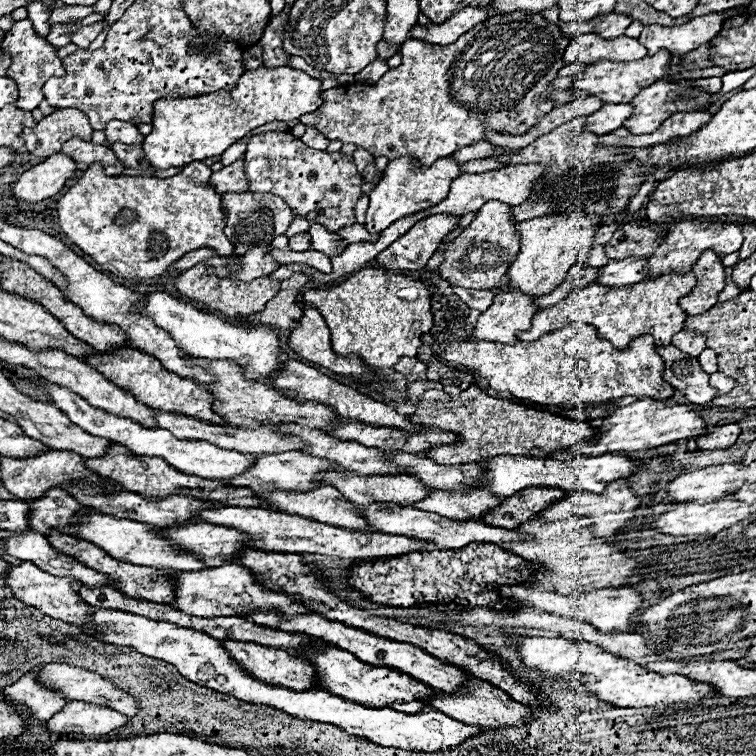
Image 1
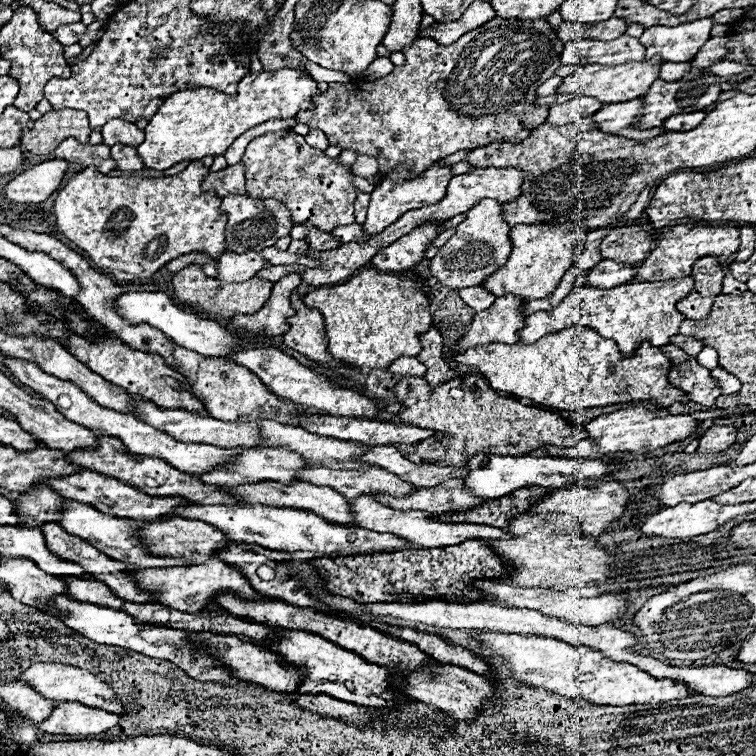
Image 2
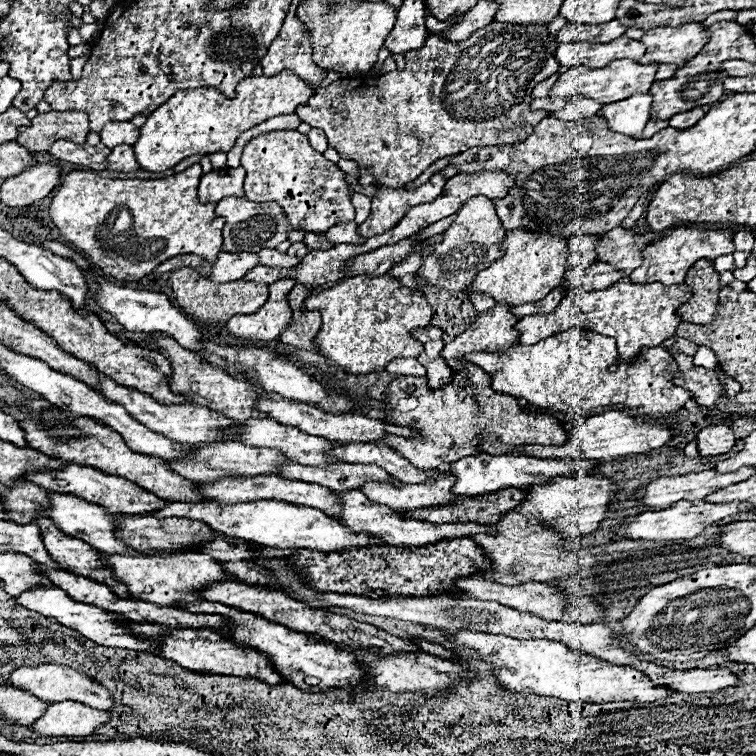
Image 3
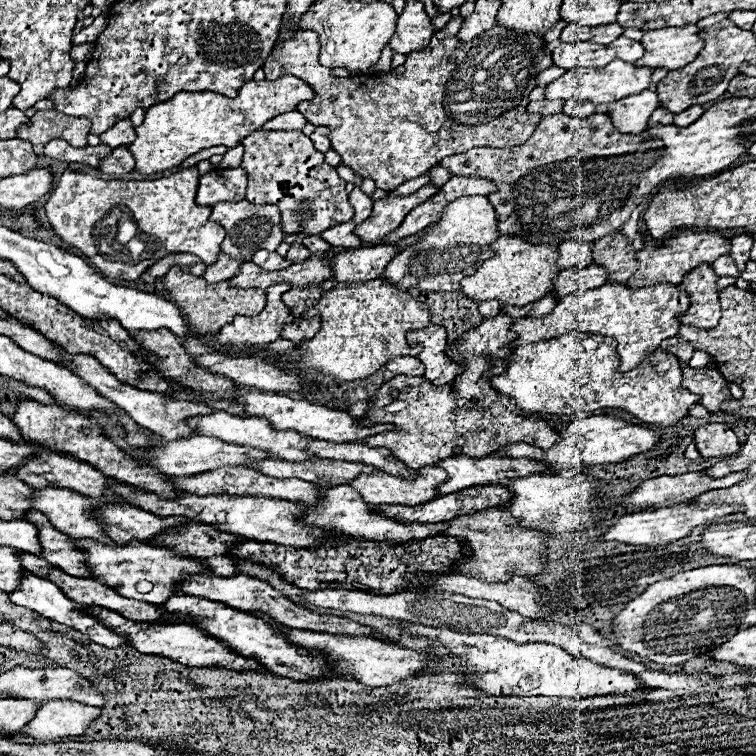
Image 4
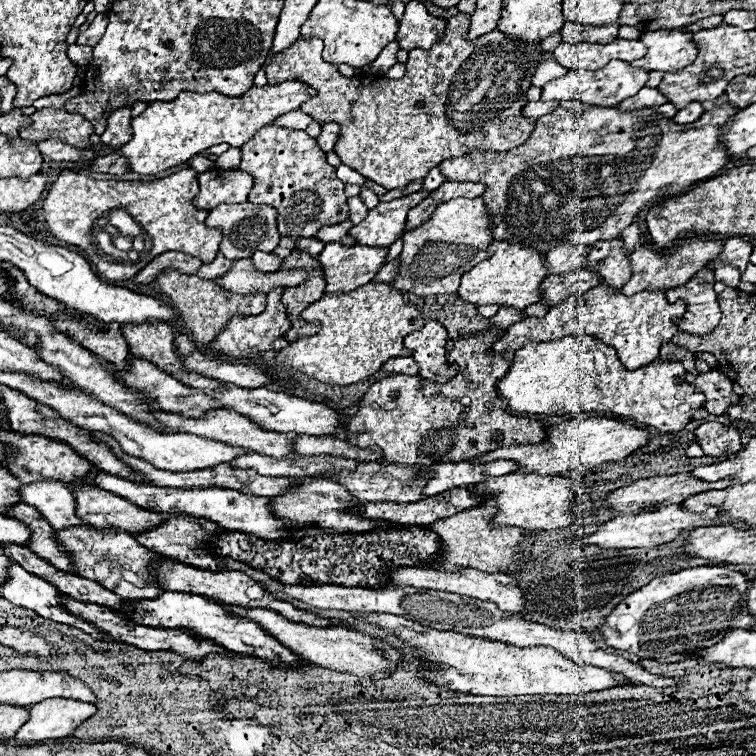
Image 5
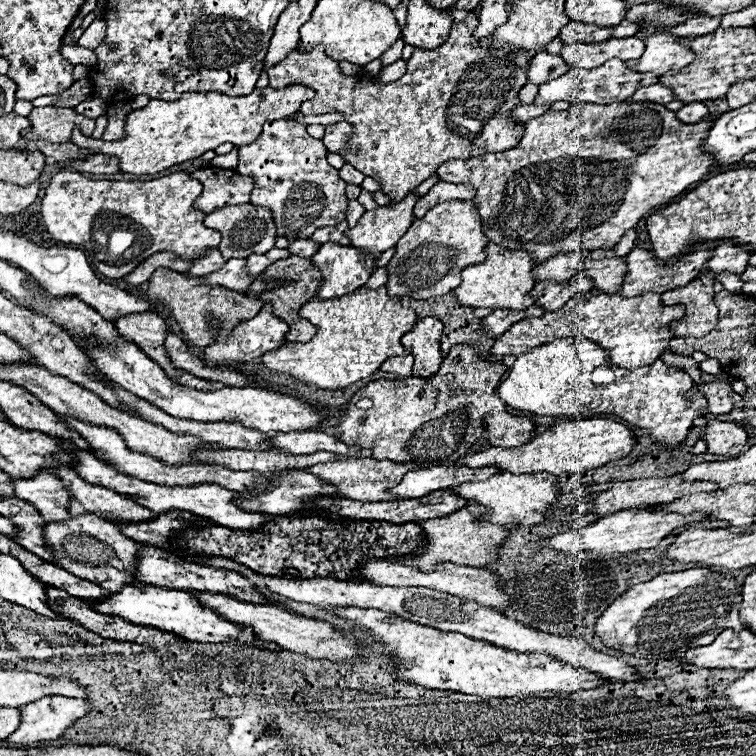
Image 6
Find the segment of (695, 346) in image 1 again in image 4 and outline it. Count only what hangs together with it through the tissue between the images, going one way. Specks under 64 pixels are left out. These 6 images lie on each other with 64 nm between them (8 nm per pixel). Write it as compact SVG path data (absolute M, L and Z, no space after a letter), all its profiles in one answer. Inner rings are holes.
M674 336L674 338L668 338L666 342L662 342L660 344L660 348L664 350L664 352L668 352L668 354L674 354L674 356L678 356L680 360L690 360L690 356L694 354L694 348L690 346L690 344L686 344L684 340L678 340L678 336Z

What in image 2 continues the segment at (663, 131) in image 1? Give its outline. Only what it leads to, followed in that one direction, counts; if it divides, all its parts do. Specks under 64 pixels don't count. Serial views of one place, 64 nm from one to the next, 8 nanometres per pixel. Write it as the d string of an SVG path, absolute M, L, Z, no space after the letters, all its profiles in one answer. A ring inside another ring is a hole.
M702 110L688 112L688 114L678 114L678 116L670 116L664 122L664 132L688 132L688 130L696 128L698 124L702 124L704 118L706 118L706 112L702 112Z

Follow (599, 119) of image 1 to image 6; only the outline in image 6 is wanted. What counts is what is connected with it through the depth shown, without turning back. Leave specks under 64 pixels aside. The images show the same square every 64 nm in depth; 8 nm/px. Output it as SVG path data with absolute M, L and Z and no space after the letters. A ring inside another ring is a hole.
M660 82L658 84L652 84L652 86L644 86L644 88L638 88L638 92L628 100L628 104L634 104L634 102L656 102L656 104L668 104L672 102L672 90L662 86Z

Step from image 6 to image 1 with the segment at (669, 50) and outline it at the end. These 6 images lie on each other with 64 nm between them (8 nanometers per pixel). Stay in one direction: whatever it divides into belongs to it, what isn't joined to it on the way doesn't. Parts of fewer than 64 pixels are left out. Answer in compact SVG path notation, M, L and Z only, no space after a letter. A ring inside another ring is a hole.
M720 12L706 14L692 18L686 24L680 26L660 26L660 24L650 24L644 26L640 34L640 42L648 48L648 54L654 54L662 48L666 48L670 54L684 56L690 50L698 48L700 44L710 42L722 28L722 16Z

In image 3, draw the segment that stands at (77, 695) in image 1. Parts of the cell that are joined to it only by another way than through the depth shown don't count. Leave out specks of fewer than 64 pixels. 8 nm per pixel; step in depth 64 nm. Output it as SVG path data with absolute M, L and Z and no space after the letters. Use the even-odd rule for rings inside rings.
M40 664L40 666L26 666L26 668L16 668L10 676L10 680L6 684L18 684L18 688L26 688L28 692L34 692L34 696L38 696L40 700L46 702L64 702L64 700L74 700L74 702L82 702L90 708L98 708L98 710L112 710L114 702L110 692L98 684L94 678L86 676L84 672L78 672L74 668L68 666L58 666L58 664Z

